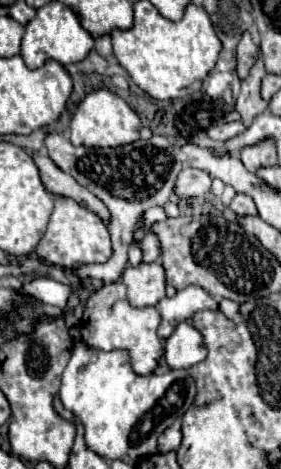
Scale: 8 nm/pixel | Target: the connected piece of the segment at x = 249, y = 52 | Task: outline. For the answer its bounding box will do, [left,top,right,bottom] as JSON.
[238,30,258,78]

